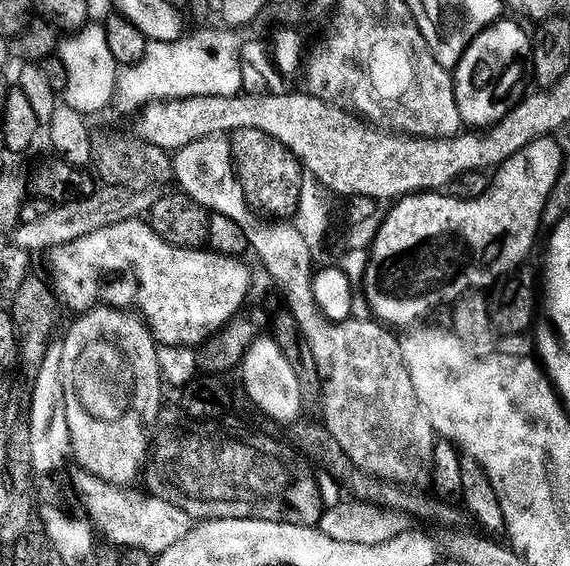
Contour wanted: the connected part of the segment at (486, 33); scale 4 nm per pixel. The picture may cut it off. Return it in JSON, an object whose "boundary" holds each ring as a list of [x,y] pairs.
{"boundary":[[[499,19],[482,31],[482,34],[467,47],[467,51],[453,70],[456,107],[462,116],[463,126],[482,131],[493,127],[507,117],[512,108],[510,92],[528,73],[528,58],[532,53],[532,44],[514,21]]]}

